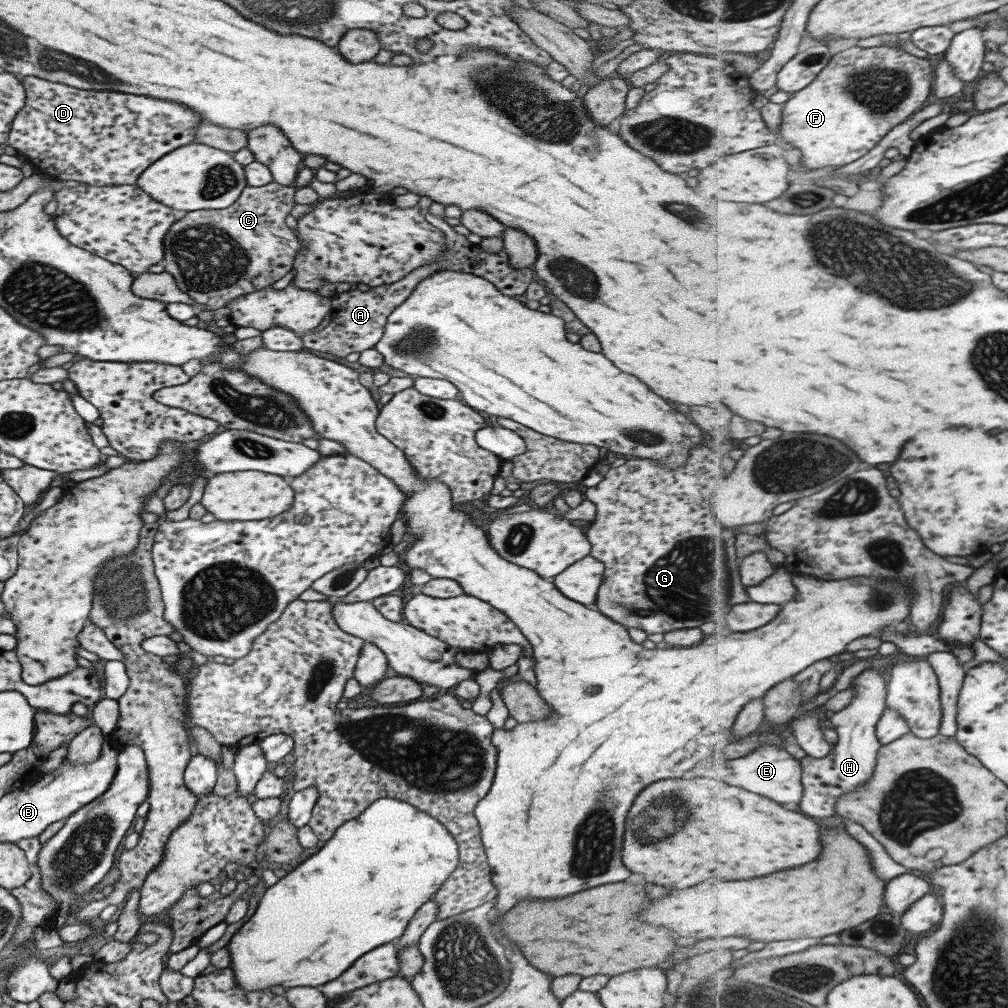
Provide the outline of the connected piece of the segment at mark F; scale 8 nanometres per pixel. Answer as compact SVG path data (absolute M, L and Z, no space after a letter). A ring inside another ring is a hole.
M890 44L871 48L856 45L834 56L812 84L793 94L784 104L784 123L780 135L800 149L801 164L813 171L826 166L851 165L866 157L894 128L909 121L918 110L926 106L932 96L934 78L934 66L926 58L918 58Z

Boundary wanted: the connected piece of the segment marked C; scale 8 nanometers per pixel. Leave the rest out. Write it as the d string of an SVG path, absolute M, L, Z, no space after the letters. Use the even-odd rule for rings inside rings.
M276 181L264 186L248 186L241 192L233 205L220 210L201 210L181 213L178 222L170 226L164 238L165 272L170 273L177 287L197 303L216 310L256 290L271 286L293 268L294 257L300 249L296 234L286 225L286 216L294 208L294 194L298 186L282 185Z

